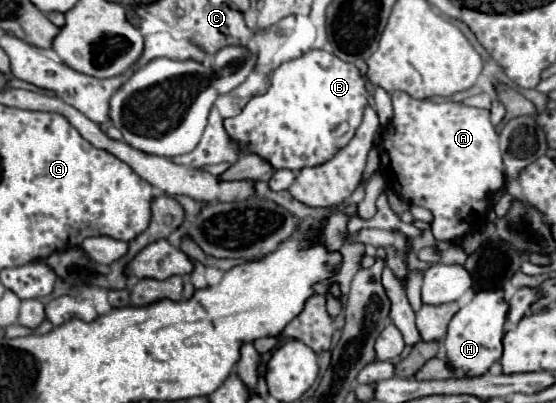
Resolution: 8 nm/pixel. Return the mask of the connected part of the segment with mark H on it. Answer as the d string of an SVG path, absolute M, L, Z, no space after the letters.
M502 288L482 290L478 292L470 304L462 306L448 324L446 334L446 350L448 364L458 368L458 372L466 376L484 374L500 356L502 356L502 338L504 338L504 322L508 318L508 302L504 300Z

